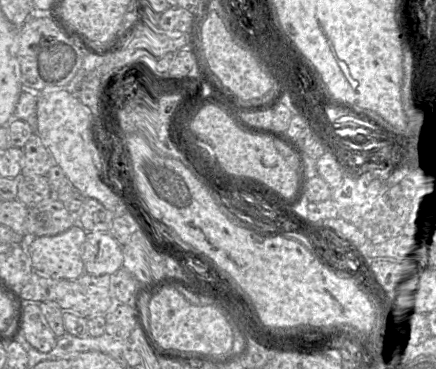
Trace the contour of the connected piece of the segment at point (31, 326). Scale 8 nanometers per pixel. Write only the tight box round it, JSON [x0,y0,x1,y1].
[22,301,58,353]

